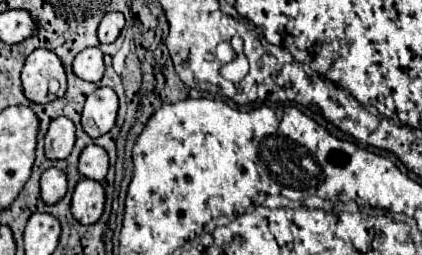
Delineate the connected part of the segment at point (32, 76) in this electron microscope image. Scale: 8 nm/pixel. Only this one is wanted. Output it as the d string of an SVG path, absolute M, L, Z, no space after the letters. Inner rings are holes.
M36 49L28 55L22 67L22 89L28 101L32 103L48 103L66 93L66 75L60 59L48 49ZM56 79L60 89L56 93L48 93L48 83Z

